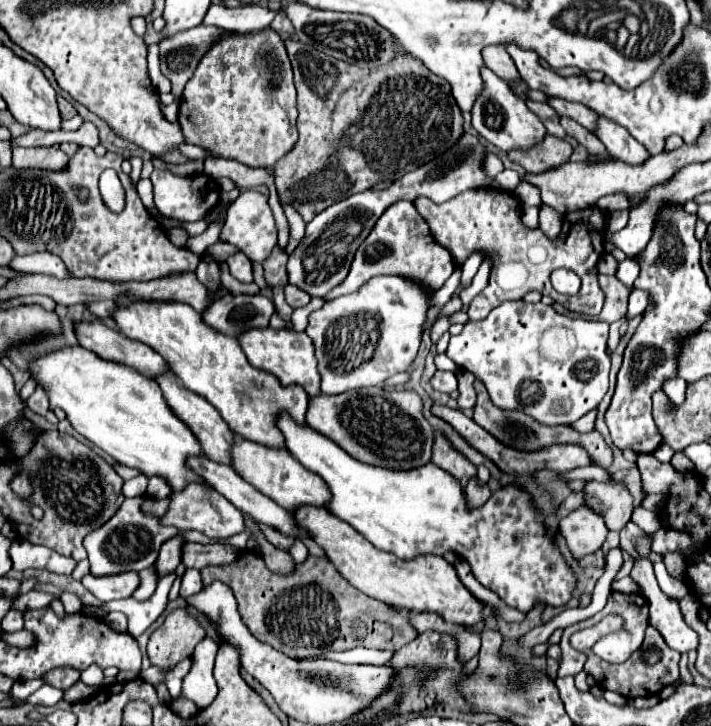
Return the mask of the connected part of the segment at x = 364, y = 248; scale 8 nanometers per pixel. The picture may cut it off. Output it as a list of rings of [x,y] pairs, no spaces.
[[[401,200],[395,202],[385,210],[385,214],[377,220],[375,228],[367,236],[367,240],[359,246],[355,260],[351,264],[349,276],[337,290],[331,290],[325,300],[337,298],[341,294],[355,292],[361,284],[365,284],[369,278],[379,274],[397,274],[397,276],[413,276],[421,282],[425,282],[431,290],[437,290],[443,286],[443,282],[453,272],[453,258],[449,250],[445,250],[441,244],[433,242],[433,236],[429,234],[427,222],[417,214],[413,202]]]

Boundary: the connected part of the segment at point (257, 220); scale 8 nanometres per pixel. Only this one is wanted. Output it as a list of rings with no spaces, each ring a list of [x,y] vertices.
[[[243,190],[227,208],[227,218],[225,218],[225,226],[221,232],[221,242],[229,242],[235,244],[237,248],[241,248],[249,260],[263,264],[273,248],[277,246],[277,222],[273,218],[273,210],[269,206],[269,196],[255,192],[255,190]]]

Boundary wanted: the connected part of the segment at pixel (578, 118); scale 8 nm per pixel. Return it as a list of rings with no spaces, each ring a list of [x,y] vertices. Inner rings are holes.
[[[551,98],[549,104],[557,110],[559,116],[573,118],[581,126],[585,126],[589,132],[595,132],[595,128],[597,128],[597,114],[593,114],[593,110],[589,110],[587,106],[581,106],[581,104],[575,104],[575,102],[565,102],[563,98]]]

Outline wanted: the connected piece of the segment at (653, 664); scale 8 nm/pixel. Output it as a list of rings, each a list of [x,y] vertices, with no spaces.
[[[649,626],[643,646],[639,650],[635,650],[627,662],[609,664],[609,662],[589,654],[587,664],[585,664],[585,672],[595,678],[597,686],[601,686],[605,690],[615,690],[615,692],[623,694],[625,698],[637,698],[637,696],[659,694],[665,686],[677,682],[679,680],[679,666],[677,664],[679,664],[679,654],[665,644],[663,636],[653,626]]]

